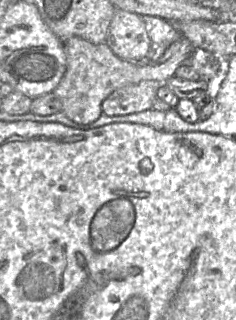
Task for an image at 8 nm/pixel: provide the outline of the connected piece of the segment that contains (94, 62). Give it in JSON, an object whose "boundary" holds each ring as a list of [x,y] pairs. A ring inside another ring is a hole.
{"boundary":[[[181,35],[158,58],[147,58],[140,62],[126,61],[117,57],[106,42],[93,44],[81,37],[72,37],[64,42],[66,71],[53,93],[62,103],[62,111],[78,124],[89,124],[102,114],[102,102],[118,88],[137,84],[144,80],[165,83],[174,77],[176,69],[183,65],[195,51],[192,44]]]}

